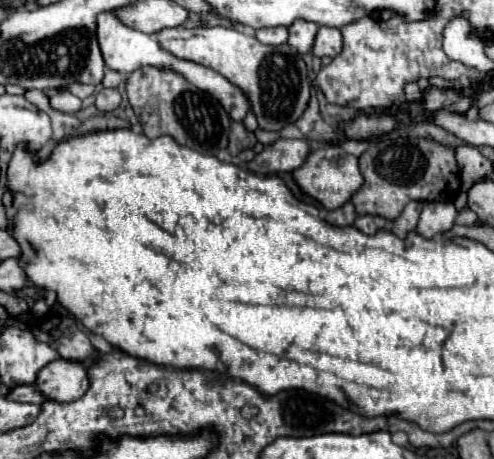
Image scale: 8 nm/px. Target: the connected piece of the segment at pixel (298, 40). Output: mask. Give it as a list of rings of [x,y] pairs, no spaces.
[[[295,21],[289,27],[289,45],[295,47],[301,55],[309,53],[315,43],[315,35],[319,31],[319,25],[309,23],[309,21]]]

